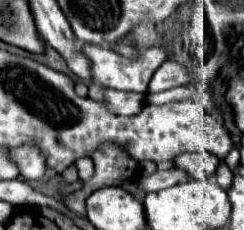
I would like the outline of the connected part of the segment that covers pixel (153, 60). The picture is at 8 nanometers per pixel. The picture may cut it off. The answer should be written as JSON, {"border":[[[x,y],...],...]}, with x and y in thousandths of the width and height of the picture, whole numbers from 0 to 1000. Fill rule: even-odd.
{"border":[[[332,187],[332,222],[373,274],[373,326],[389,361],[447,387],[561,396],[561,404],[602,396],[619,326],[684,248],[676,204],[594,213],[586,248],[561,265],[496,248],[447,204],[373,187]]]}

